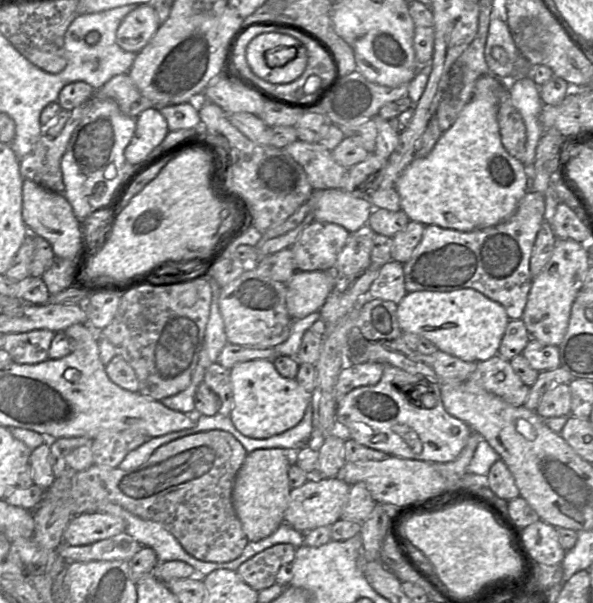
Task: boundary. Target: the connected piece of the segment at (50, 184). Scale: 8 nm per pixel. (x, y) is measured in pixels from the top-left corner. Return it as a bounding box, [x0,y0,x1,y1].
[20,101,89,194]

